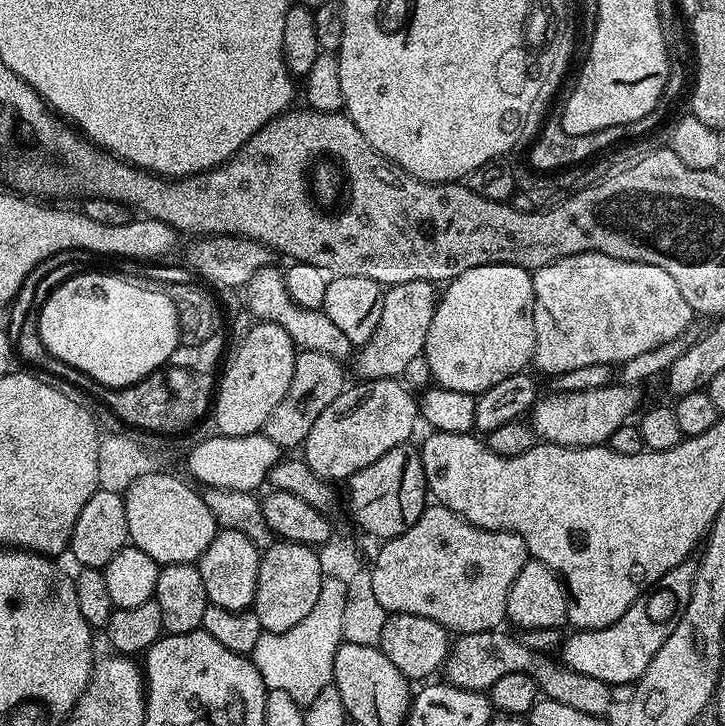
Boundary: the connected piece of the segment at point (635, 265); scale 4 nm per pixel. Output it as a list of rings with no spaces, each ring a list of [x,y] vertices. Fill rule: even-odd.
[[[583,252],[566,258],[558,258],[546,266],[535,269],[532,272],[532,281],[534,282],[534,330],[536,331],[532,358],[535,367],[538,366],[542,371],[549,372],[549,377],[552,378],[566,374],[570,370],[579,370],[582,366],[598,366],[599,364],[621,366],[628,359],[637,357],[638,354],[654,350],[655,347],[662,346],[672,339],[683,337],[694,319],[692,308],[678,290],[678,282],[674,282],[674,278],[670,278],[670,274],[666,274],[666,270],[662,270],[662,266],[650,266],[633,260],[619,260],[601,252]]]

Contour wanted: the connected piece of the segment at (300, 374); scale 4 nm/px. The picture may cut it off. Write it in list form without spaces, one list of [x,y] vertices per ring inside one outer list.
[[[297,351],[294,362],[294,378],[290,378],[290,390],[286,390],[282,402],[274,406],[270,418],[266,418],[262,434],[274,442],[281,450],[299,449],[310,434],[310,426],[318,419],[318,414],[338,398],[338,394],[346,391],[344,384],[344,367],[341,361],[335,360],[330,354]]]

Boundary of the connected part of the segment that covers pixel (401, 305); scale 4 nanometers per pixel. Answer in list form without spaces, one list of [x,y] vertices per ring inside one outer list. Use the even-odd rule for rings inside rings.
[[[431,280],[393,284],[385,291],[382,318],[370,342],[359,345],[355,353],[356,372],[361,381],[391,380],[403,377],[403,372],[424,354],[426,334],[434,318],[438,292]]]

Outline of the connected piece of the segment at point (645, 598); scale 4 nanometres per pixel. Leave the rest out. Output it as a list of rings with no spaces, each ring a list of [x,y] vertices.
[[[653,587],[643,592],[636,601],[629,606],[626,614],[618,618],[605,628],[585,628],[573,631],[572,637],[563,641],[558,656],[565,668],[574,670],[578,674],[587,674],[589,678],[598,678],[598,682],[606,682],[609,686],[628,684],[640,679],[640,675],[650,666],[654,654],[662,650],[662,642],[670,638],[676,625],[676,616],[656,616],[660,610],[656,602],[668,604],[673,595],[669,591]]]

